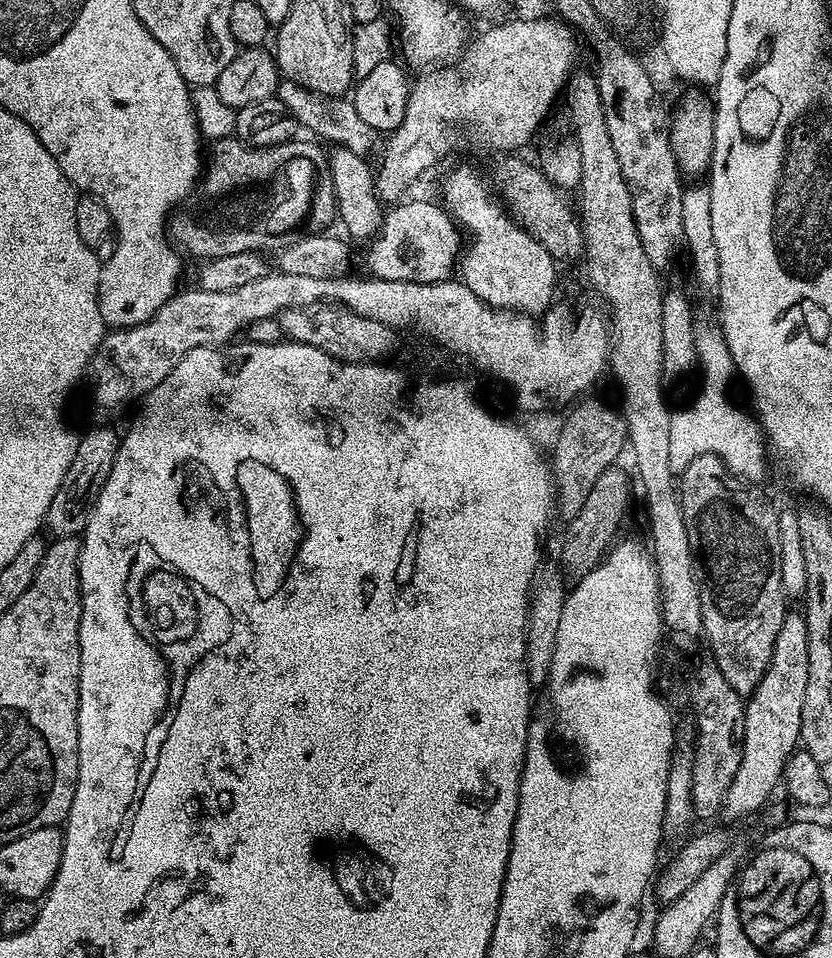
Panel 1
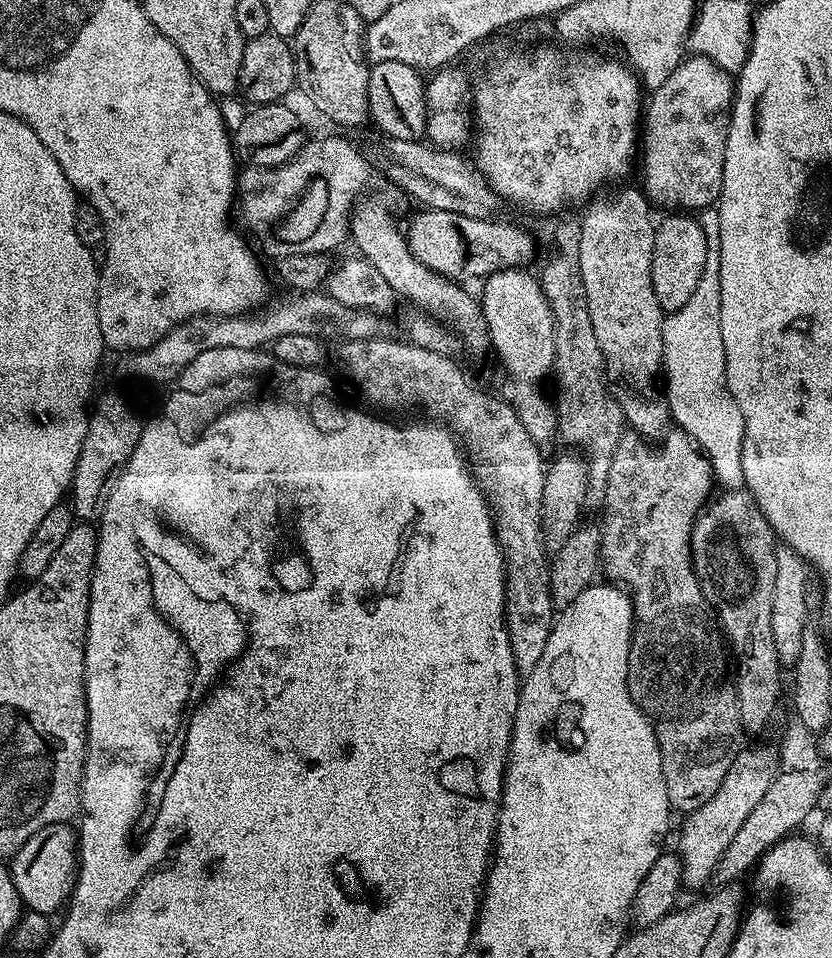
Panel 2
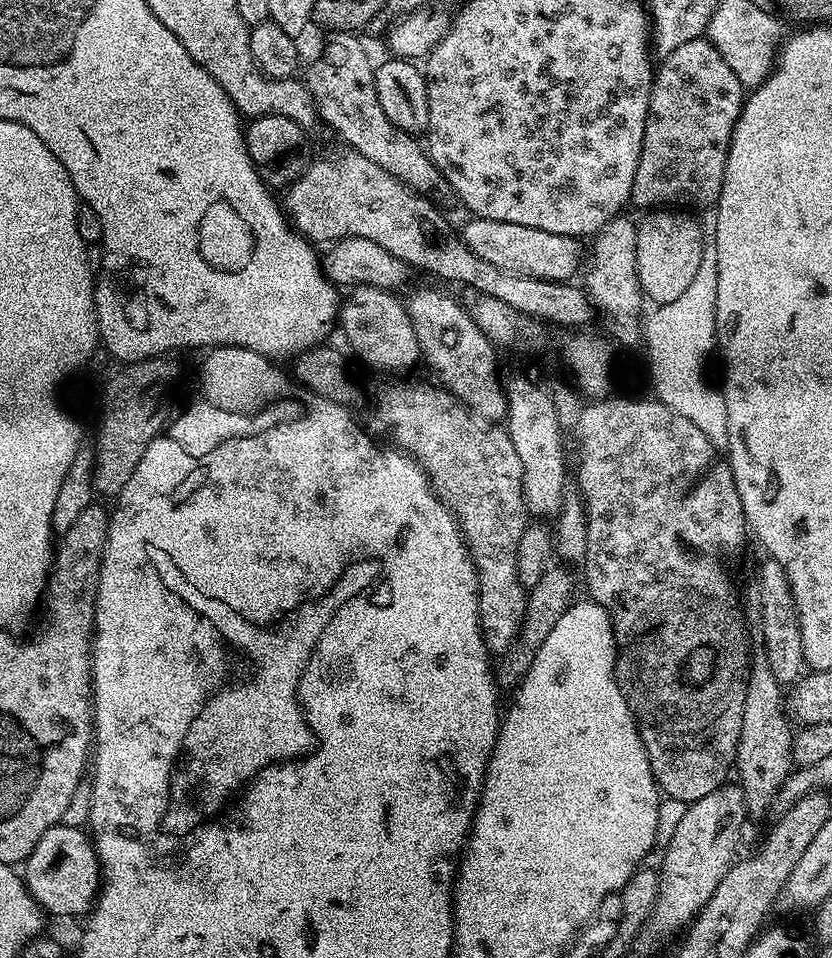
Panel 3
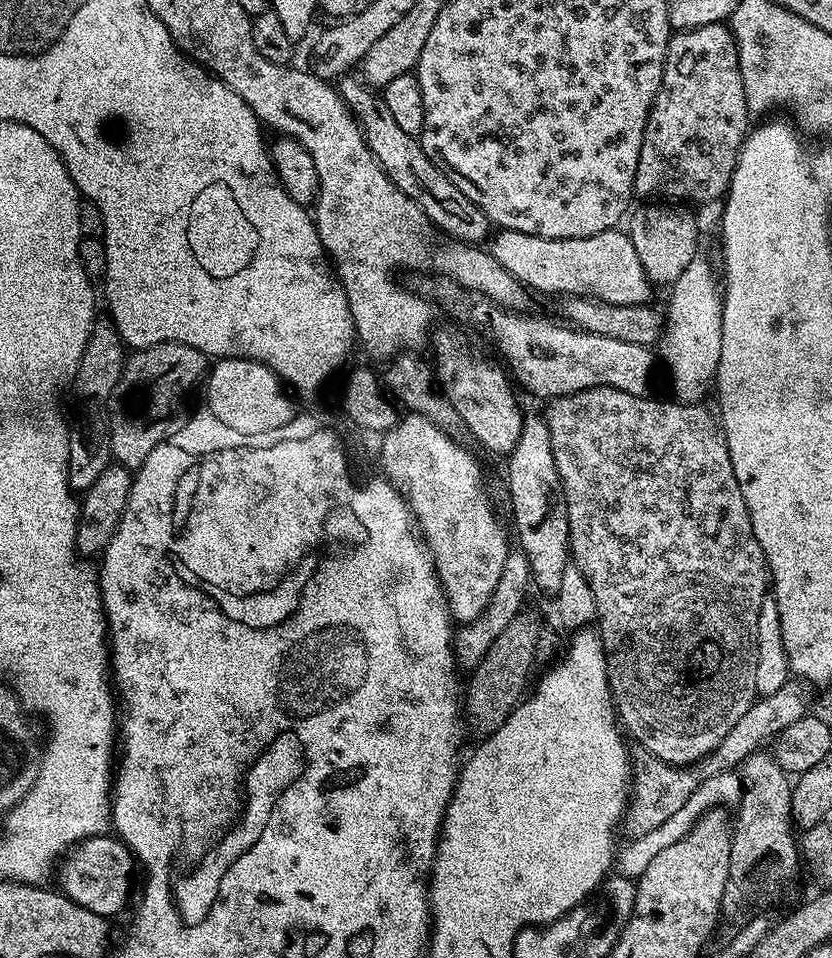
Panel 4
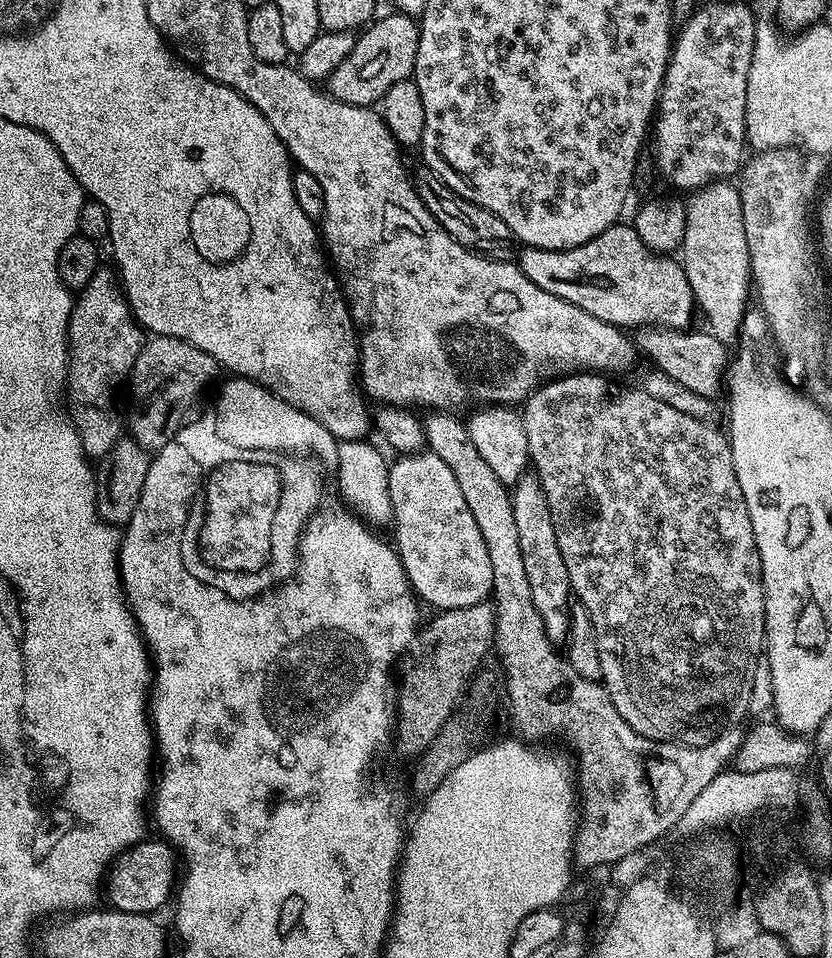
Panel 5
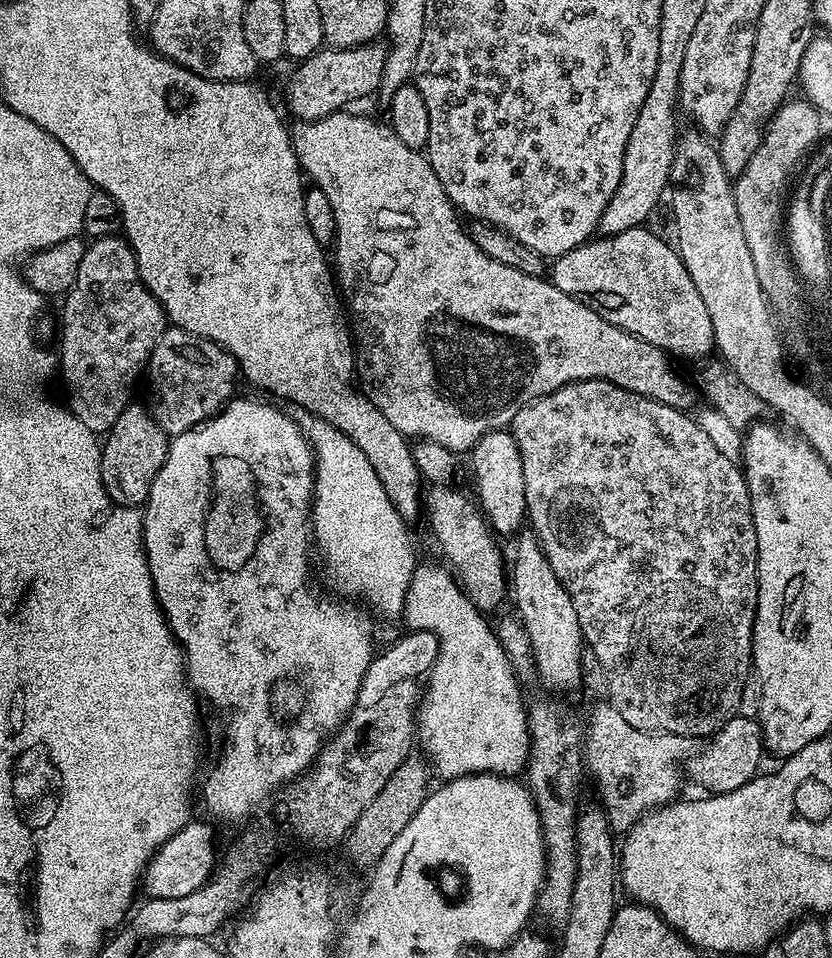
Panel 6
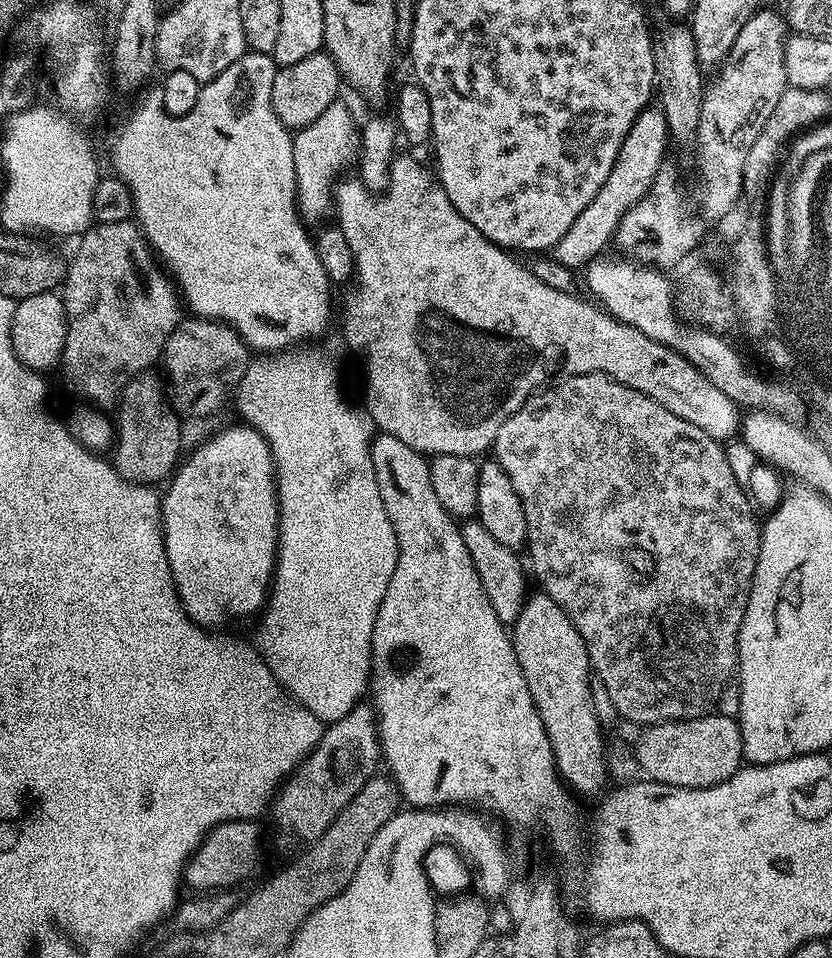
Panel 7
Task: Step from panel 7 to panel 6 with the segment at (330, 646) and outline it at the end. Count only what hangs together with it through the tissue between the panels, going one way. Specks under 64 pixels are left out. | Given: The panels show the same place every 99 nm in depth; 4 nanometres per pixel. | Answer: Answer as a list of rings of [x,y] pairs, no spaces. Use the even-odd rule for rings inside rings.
[[[304,414],[301,417],[298,423],[308,437],[316,457],[316,487],[310,513],[310,532],[314,537],[315,547],[316,544],[320,547],[324,572],[328,575],[329,582],[341,592],[341,597],[361,596],[384,612],[399,613],[404,607],[404,599],[418,563],[416,548],[412,545],[411,534],[408,533],[409,521],[398,514],[382,482],[378,480],[378,474],[374,472],[374,466],[370,466],[370,458],[366,458],[366,454],[358,450],[354,441],[319,416]]]

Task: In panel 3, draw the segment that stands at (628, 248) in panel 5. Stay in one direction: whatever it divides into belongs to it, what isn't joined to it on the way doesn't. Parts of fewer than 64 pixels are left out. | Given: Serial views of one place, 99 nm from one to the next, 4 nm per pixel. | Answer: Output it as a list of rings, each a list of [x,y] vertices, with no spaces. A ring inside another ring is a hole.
[[[469,219],[469,224],[462,228],[462,235],[470,250],[478,254],[493,266],[502,266],[502,270],[514,270],[539,280],[558,280],[568,282],[576,271],[582,268],[581,241],[574,236],[550,234],[546,230],[534,230],[534,226],[517,226],[515,222],[498,222],[497,220]]]

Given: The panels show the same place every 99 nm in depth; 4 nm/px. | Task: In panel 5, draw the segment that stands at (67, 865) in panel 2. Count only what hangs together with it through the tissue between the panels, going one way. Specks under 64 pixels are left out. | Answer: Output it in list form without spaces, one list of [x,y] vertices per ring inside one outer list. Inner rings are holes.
[[[145,838],[120,853],[106,873],[106,900],[118,912],[156,914],[164,903],[171,901],[178,884],[178,856],[171,844],[163,839]]]

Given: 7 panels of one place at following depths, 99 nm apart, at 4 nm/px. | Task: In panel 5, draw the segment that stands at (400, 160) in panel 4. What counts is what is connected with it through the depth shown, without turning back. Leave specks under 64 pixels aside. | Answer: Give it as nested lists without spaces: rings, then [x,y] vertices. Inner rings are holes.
[[[423,166],[417,168],[417,172],[414,172],[414,183],[418,198],[422,198],[426,210],[434,214],[434,218],[442,226],[442,230],[450,234],[450,238],[457,240],[462,247],[486,257],[487,260],[511,261],[513,259],[514,237],[510,226],[506,226],[506,222],[502,222],[498,214],[490,214],[490,210],[454,194],[454,190],[450,190],[450,186],[446,186],[446,182],[438,179],[428,168]]]

